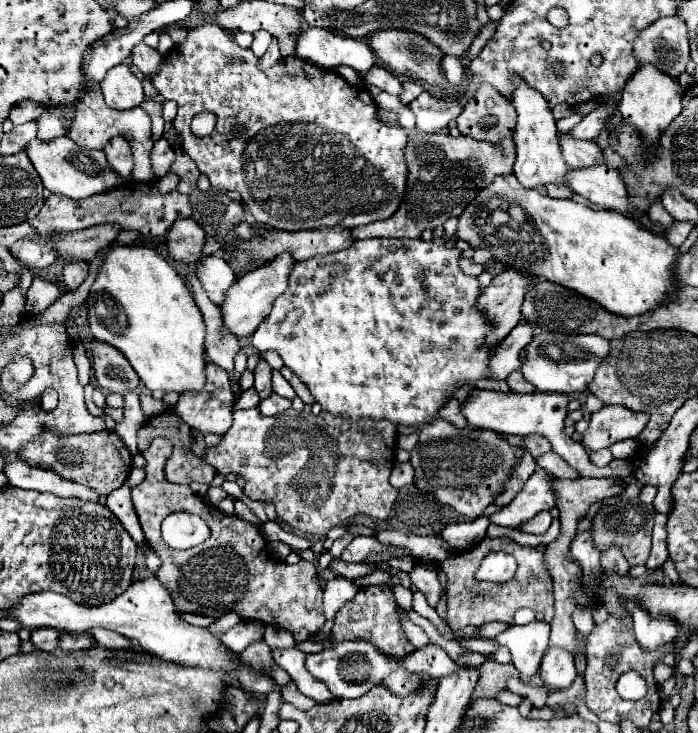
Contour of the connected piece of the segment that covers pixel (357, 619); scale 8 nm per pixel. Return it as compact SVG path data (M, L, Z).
M386 584L382 586L368 586L358 590L358 594L346 602L340 612L334 616L334 626L332 626L332 634L330 634L330 646L338 646L340 642L370 642L372 646L376 646L382 654L386 654L388 658L400 660L408 654L414 652L414 646L404 638L404 632L400 628L398 622L398 614L396 614L396 600L392 594L386 594Z

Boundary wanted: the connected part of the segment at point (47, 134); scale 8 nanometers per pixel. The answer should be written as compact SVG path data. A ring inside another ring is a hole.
M46 108L42 116L36 120L38 138L52 140L56 136L64 136L68 132L70 122L72 122L72 112L68 112L68 108Z

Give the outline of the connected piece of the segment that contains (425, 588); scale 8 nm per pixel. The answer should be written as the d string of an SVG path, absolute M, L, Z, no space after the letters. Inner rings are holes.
M418 562L408 572L408 576L410 576L412 586L426 596L426 600L428 600L428 604L432 608L436 608L436 602L438 602L440 592L442 592L442 586L438 582L438 570L436 570L436 566L430 564L430 562Z

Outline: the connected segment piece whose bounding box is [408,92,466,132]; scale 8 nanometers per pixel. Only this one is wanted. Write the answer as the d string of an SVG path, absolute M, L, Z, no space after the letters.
M422 92L414 102L408 104L408 108L416 114L420 130L438 132L462 112L464 102L466 100L462 100L462 104L458 100L436 100L428 92Z

